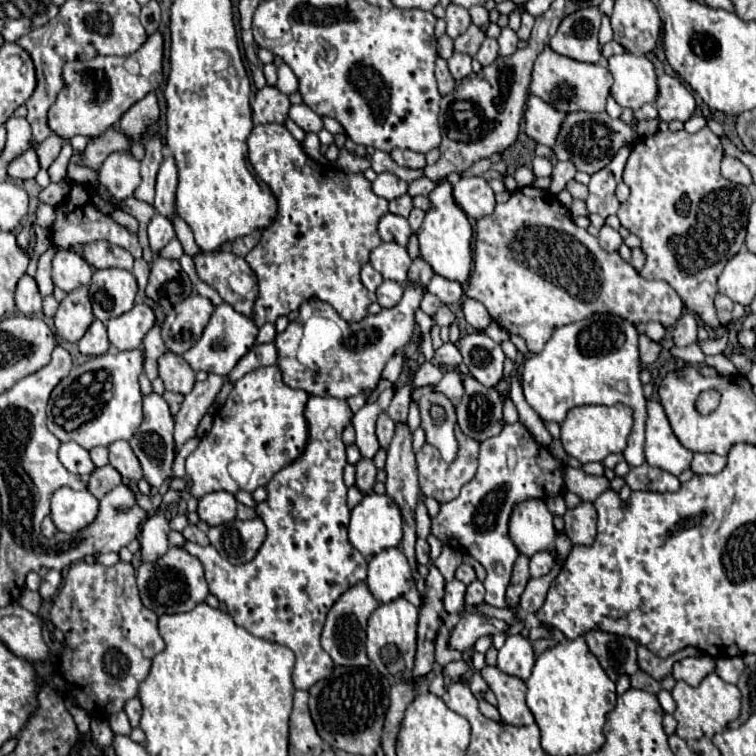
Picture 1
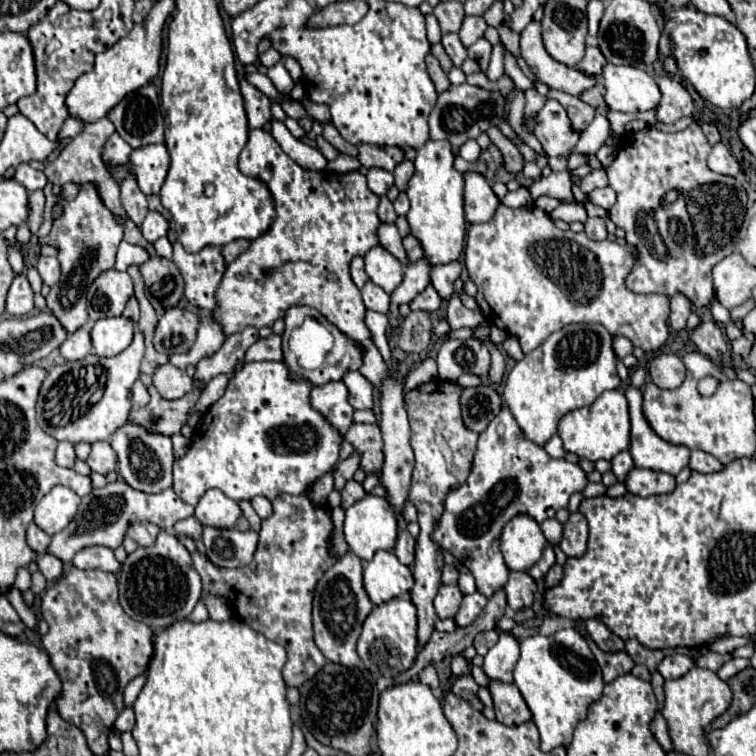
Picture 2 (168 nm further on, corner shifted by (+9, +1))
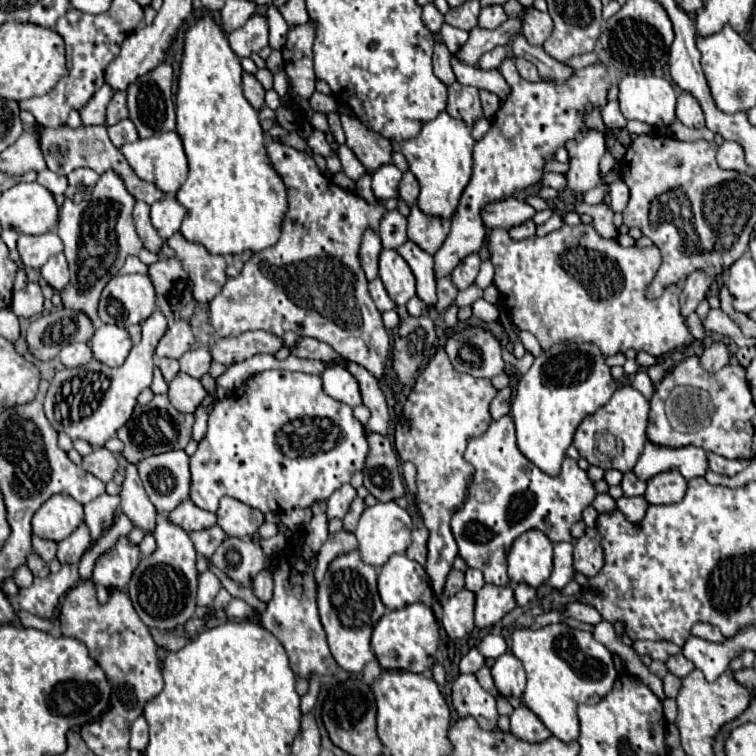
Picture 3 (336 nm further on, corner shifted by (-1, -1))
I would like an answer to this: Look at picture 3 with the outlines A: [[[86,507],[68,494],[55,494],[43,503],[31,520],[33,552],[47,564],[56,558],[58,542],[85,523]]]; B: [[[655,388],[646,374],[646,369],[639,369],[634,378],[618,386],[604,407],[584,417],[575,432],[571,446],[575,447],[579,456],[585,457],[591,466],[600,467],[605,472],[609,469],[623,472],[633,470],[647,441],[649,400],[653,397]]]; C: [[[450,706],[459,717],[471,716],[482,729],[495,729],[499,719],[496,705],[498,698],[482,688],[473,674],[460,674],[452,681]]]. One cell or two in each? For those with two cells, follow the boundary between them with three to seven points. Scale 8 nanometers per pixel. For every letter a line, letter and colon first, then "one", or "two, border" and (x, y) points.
A: two, border (33, 534), (53, 539), (57, 543)
B: two, border (629, 382), (638, 390), (648, 400)
C: one

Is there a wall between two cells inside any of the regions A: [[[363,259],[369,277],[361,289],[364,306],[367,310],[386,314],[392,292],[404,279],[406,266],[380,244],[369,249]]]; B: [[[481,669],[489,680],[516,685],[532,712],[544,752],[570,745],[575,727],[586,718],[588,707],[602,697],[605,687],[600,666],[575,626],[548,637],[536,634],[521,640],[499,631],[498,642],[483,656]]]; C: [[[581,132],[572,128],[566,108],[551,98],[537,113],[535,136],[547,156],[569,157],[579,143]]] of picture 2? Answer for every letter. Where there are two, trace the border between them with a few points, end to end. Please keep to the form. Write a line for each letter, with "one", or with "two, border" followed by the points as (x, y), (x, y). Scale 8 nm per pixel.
A: two, border (369, 280), (380, 287), (390, 295)
B: two, border (519, 640), (519, 654), (515, 667), (512, 670), (513, 683)
C: one

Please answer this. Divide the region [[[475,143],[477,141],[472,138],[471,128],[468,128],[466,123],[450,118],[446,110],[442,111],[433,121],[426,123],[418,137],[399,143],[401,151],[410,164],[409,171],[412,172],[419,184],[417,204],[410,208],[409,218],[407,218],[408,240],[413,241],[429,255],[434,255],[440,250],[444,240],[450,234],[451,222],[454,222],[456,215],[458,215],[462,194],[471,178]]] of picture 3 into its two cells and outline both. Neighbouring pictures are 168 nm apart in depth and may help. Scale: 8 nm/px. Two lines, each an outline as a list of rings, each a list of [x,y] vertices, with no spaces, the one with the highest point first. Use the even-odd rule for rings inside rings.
[[[446,110],[442,111],[436,119],[426,123],[422,127],[422,131],[418,137],[410,139],[409,141],[402,141],[399,143],[401,151],[410,164],[410,170],[419,184],[419,196],[417,207],[422,213],[447,222],[454,222],[458,209],[462,200],[462,194],[466,185],[470,182],[473,164],[473,147],[477,143],[472,138],[471,128],[468,128],[466,123],[458,122],[458,120],[450,118]]]
[[[417,204],[410,208],[409,218],[407,218],[408,240],[413,241],[429,255],[434,255],[440,250],[450,230],[451,222],[429,217],[420,211]]]

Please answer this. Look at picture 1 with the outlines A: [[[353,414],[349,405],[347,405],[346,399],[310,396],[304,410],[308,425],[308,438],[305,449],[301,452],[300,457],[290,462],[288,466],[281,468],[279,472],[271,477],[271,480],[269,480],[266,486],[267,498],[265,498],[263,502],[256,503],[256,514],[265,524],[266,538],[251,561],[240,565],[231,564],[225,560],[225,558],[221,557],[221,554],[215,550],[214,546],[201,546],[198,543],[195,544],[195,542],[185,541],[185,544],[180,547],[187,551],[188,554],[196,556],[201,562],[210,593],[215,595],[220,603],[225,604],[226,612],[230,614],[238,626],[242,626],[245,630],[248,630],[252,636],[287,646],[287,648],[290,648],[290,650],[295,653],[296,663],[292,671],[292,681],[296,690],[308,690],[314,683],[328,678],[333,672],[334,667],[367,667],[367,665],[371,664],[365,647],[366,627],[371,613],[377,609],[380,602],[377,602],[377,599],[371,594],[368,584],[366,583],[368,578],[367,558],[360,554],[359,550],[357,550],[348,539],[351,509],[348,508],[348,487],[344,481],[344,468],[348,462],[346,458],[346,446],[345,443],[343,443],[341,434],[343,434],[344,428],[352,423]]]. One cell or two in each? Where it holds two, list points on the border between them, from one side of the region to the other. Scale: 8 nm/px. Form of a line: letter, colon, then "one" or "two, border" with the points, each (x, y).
A: two, border (365, 582), (358, 581), (350, 586), (329, 607), (325, 615), (319, 642), (334, 666)

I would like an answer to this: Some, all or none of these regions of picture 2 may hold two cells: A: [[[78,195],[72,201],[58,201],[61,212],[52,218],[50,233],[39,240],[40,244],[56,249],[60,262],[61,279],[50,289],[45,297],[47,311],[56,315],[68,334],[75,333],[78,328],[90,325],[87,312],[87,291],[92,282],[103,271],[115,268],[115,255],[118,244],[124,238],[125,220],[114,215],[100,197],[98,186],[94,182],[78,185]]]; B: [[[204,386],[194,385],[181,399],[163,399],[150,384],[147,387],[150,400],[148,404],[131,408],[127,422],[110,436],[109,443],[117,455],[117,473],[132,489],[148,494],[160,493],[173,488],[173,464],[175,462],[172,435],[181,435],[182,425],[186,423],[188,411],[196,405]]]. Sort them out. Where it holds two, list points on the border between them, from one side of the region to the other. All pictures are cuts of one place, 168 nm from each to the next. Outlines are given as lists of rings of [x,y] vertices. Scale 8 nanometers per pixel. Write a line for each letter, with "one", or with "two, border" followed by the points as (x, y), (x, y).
A: one
B: two, border (127, 422), (139, 425), (148, 432), (170, 437)

